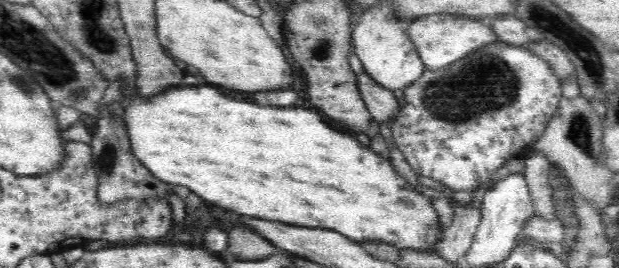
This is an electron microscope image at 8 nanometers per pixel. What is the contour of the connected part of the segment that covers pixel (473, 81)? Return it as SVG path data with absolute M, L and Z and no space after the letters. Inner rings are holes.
M501 42L491 44L479 48L479 52L471 52L471 56L465 56L455 64L449 64L445 70L426 68L417 80L405 86L406 104L389 127L396 146L417 176L442 181L447 189L471 191L491 179L498 168L531 147L543 134L559 110L561 83L549 63L528 50Z

